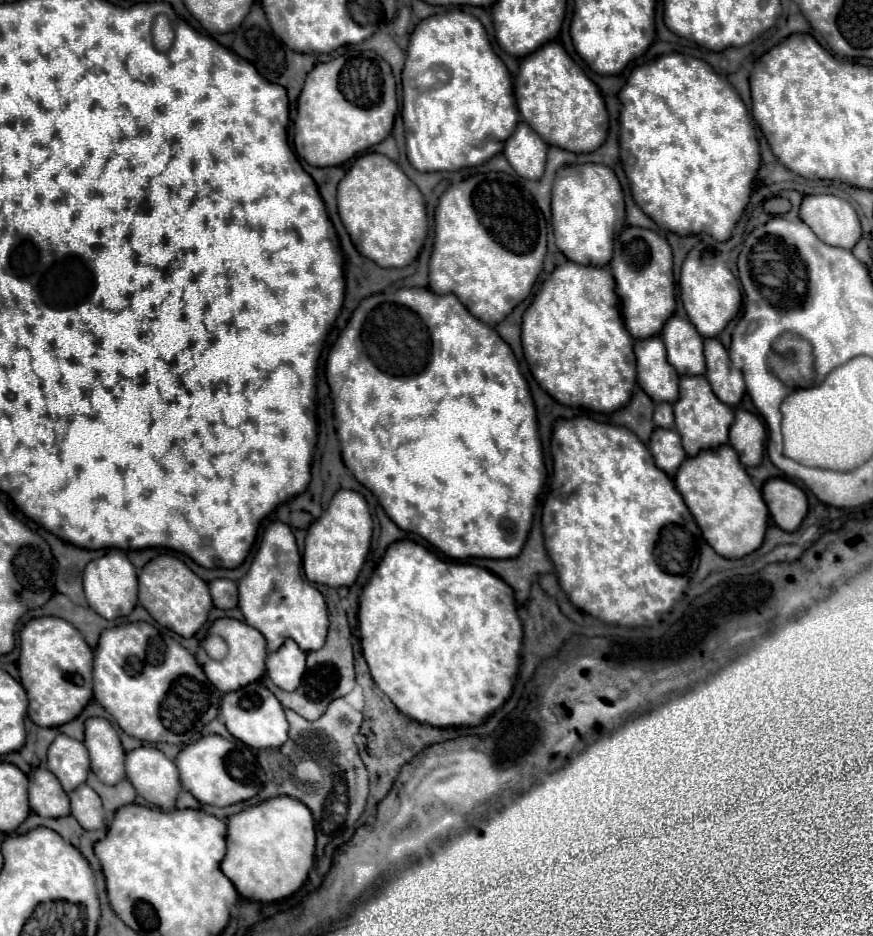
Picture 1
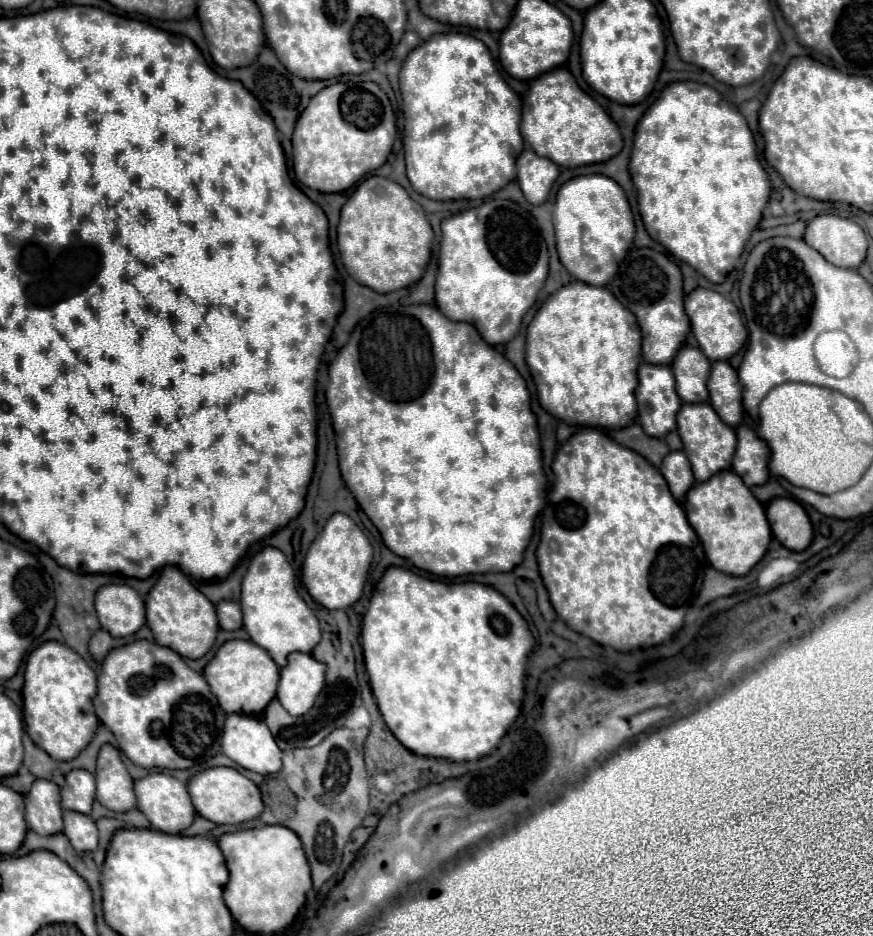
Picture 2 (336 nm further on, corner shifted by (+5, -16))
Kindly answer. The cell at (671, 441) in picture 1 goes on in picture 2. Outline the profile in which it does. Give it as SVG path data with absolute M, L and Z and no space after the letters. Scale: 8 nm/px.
M681 450L669 452L663 458L663 464L661 464L659 470L665 476L665 480L667 480L669 488L671 488L671 492L675 494L675 498L679 502L685 500L685 494L695 484L695 478L693 478L693 472L691 472L691 464L689 464L685 452L681 452Z

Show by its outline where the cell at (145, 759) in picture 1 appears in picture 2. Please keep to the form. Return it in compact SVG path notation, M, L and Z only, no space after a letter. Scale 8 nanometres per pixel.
M149 774L135 782L135 794L137 794L137 808L147 816L151 822L151 828L161 830L165 834L179 834L181 830L189 828L195 820L195 808L191 804L187 784L179 782L177 778L169 774Z

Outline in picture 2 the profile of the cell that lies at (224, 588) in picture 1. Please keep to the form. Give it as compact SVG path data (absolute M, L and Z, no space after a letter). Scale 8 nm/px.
M223 600L217 604L217 618L223 630L239 630L243 626L241 606L231 600Z

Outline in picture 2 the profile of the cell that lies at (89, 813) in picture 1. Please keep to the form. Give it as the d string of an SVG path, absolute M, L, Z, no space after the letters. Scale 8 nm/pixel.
M65 812L63 822L65 822L63 834L69 838L75 850L79 852L97 850L97 826L89 816L79 812Z

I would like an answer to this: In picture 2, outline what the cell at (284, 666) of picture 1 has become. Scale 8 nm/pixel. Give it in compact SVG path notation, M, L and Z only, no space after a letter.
M293 652L289 664L281 670L277 700L291 716L303 716L315 704L325 686L325 664L311 654Z

